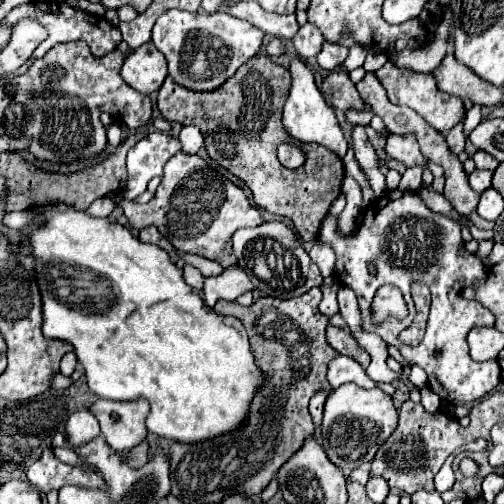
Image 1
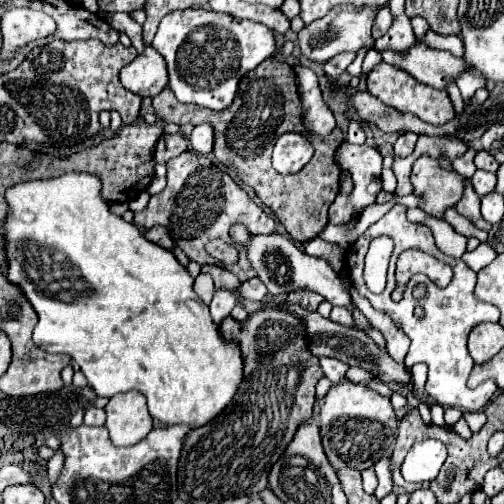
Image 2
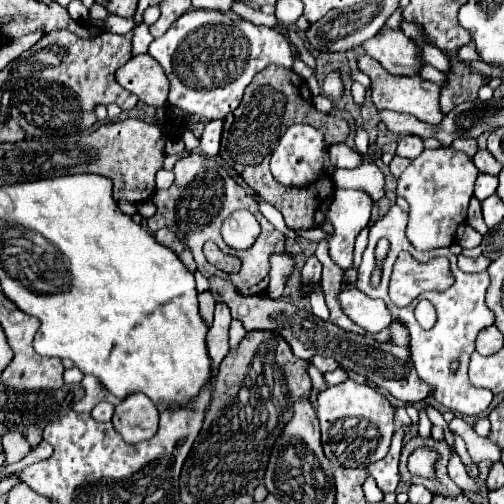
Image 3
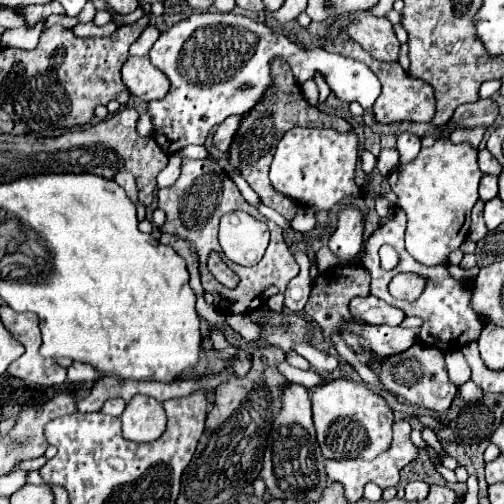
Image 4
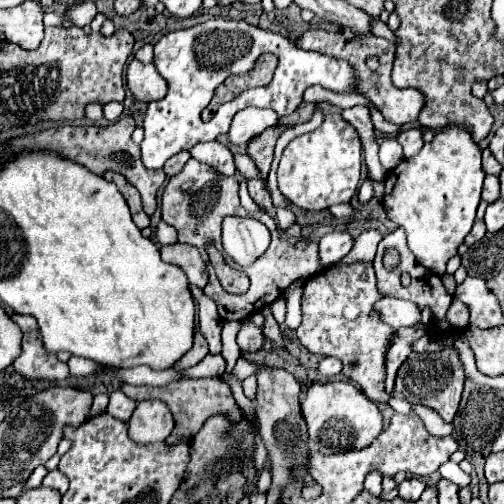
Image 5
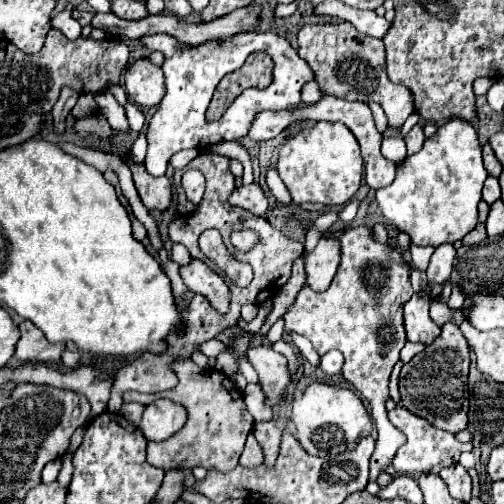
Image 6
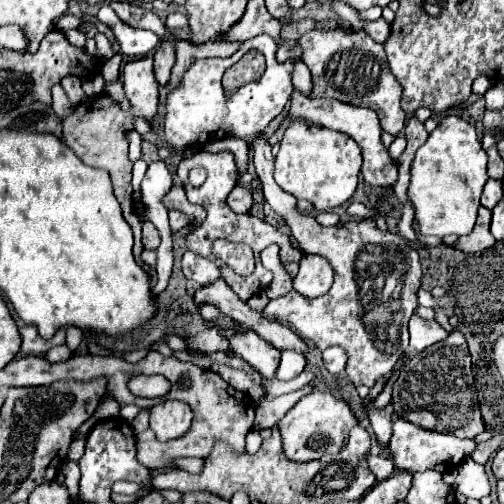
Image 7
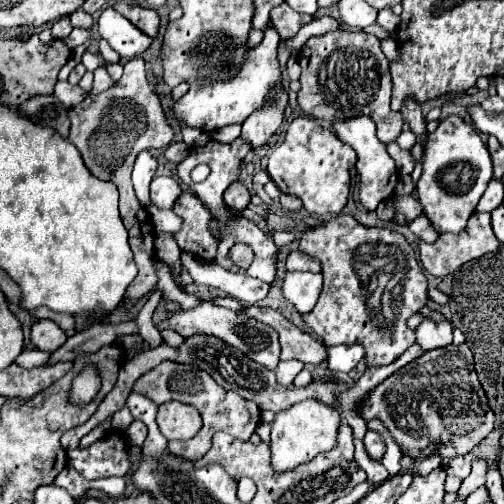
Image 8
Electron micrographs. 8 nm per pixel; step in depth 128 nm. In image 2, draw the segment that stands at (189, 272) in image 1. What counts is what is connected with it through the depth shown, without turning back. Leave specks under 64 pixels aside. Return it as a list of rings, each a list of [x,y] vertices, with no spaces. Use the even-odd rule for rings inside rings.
[[[198,274],[196,276],[196,280],[194,280],[194,292],[200,296],[200,300],[204,302],[204,304],[210,304],[210,300],[212,300],[212,292],[214,292],[214,282],[212,282],[212,278],[208,276],[208,274]]]

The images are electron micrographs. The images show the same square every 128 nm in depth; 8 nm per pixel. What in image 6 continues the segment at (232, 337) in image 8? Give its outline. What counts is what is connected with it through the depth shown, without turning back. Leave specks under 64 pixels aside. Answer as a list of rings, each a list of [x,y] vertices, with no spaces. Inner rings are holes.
[[[268,346],[250,348],[246,354],[248,354],[250,364],[254,366],[254,370],[260,376],[260,386],[266,396],[266,404],[274,412],[278,412],[278,404],[282,400],[282,394],[290,386],[288,360]]]

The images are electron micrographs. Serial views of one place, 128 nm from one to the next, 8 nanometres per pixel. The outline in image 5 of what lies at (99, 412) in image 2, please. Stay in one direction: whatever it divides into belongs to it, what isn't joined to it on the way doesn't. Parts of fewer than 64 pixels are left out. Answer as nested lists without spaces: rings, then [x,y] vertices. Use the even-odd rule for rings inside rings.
[[[114,390],[114,392],[110,394],[110,402],[108,402],[106,412],[108,412],[110,416],[126,422],[128,416],[132,416],[134,408],[136,408],[136,400],[128,398],[122,390]]]

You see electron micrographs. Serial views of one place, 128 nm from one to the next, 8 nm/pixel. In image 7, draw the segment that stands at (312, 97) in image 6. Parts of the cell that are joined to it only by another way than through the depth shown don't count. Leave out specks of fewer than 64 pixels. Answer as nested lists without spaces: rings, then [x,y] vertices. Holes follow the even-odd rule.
[[[300,60],[296,62],[294,72],[292,72],[292,84],[294,84],[304,96],[310,96],[310,92],[312,92],[312,78],[310,78],[308,68],[306,68]]]

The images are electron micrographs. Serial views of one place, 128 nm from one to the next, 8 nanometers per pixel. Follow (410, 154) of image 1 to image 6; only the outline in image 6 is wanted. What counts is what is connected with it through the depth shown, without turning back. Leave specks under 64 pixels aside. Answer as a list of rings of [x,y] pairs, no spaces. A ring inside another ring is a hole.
[[[416,124],[410,132],[408,132],[408,136],[404,138],[406,140],[406,146],[408,146],[408,156],[410,154],[416,154],[420,148],[422,148],[422,144],[424,144],[424,132],[422,132],[422,126],[420,124]]]

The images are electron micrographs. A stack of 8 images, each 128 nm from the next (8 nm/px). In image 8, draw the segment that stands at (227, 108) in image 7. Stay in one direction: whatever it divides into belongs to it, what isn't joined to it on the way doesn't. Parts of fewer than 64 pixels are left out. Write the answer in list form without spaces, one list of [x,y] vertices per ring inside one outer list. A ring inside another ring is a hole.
[[[274,28],[264,32],[264,40],[250,48],[240,64],[236,76],[222,82],[208,82],[190,86],[190,90],[174,102],[174,116],[178,124],[196,128],[202,132],[216,132],[230,124],[242,124],[252,112],[268,106],[268,96],[272,96],[276,86],[282,86],[282,72],[278,62],[278,42],[280,36]]]

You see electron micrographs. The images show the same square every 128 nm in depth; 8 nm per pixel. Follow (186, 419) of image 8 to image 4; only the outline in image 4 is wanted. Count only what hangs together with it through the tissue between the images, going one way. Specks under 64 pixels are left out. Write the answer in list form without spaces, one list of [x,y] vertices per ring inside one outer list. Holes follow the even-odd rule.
[[[138,394],[128,404],[120,416],[122,434],[132,442],[152,442],[162,436],[166,428],[164,408],[158,400]]]

